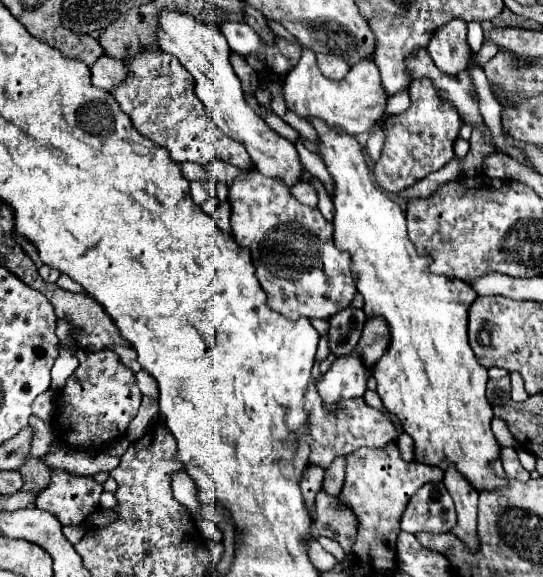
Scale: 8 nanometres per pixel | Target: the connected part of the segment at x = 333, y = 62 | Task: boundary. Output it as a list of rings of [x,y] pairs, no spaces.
[[[318,54],[318,64],[320,70],[324,72],[324,76],[328,76],[330,80],[340,80],[348,74],[348,62],[342,60],[340,56],[334,54]]]

